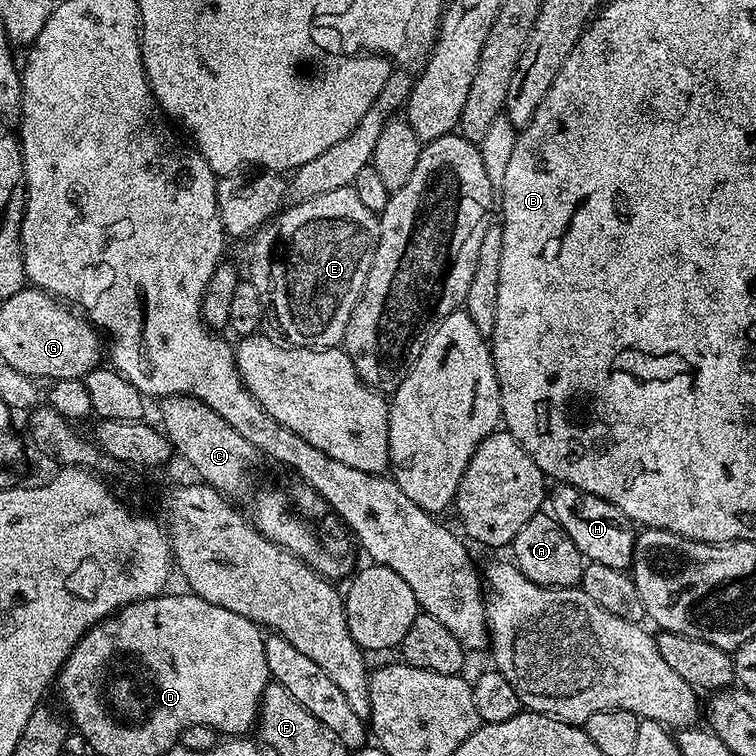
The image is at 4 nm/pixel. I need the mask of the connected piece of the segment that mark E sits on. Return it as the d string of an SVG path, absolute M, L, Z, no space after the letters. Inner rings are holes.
M353 187L330 190L330 194L318 194L318 198L285 207L271 223L259 229L255 237L256 245L252 248L250 279L254 286L258 286L258 294L264 300L271 319L272 316L276 319L281 334L285 336L283 339L289 345L298 348L334 348L343 341L350 314L370 274L379 234L377 213L362 206Z

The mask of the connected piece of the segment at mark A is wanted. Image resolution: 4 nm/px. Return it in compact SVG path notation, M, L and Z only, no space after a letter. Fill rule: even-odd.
M541 510L518 530L510 545L511 559L527 580L543 588L575 588L584 573L585 558L570 542L570 534L547 511Z

